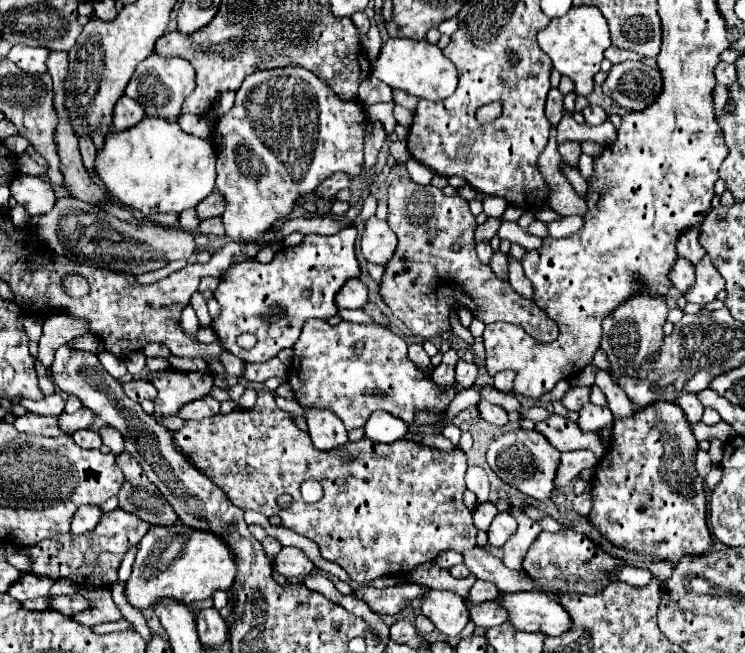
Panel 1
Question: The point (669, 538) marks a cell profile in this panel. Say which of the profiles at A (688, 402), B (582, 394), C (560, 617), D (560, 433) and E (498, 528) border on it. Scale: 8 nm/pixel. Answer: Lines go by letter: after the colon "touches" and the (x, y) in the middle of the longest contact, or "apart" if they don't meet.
A: touches (684, 414)
B: apart
C: apart
D: touches (604, 456)
E: apart

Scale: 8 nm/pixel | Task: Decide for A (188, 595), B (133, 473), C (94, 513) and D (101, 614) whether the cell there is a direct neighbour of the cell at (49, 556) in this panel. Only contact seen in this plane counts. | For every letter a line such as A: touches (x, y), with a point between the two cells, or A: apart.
A: touches (143, 536)
B: touches (135, 514)
C: touches (88, 530)
D: touches (95, 586)

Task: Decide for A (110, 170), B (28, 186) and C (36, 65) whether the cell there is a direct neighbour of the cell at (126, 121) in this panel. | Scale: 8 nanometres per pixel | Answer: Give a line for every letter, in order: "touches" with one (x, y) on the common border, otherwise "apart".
A: touches (128, 128)
B: apart
C: apart

